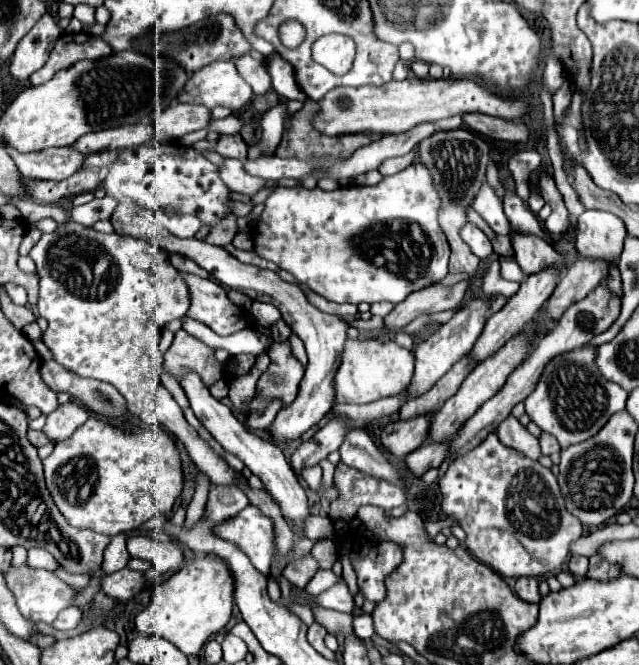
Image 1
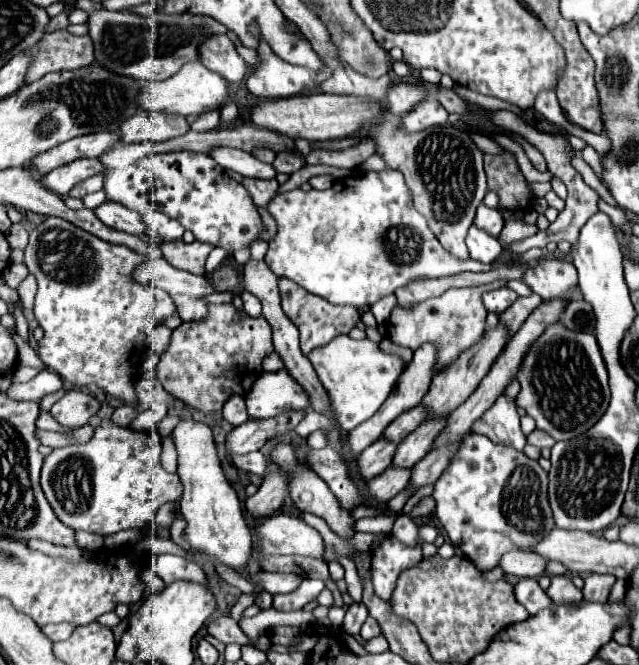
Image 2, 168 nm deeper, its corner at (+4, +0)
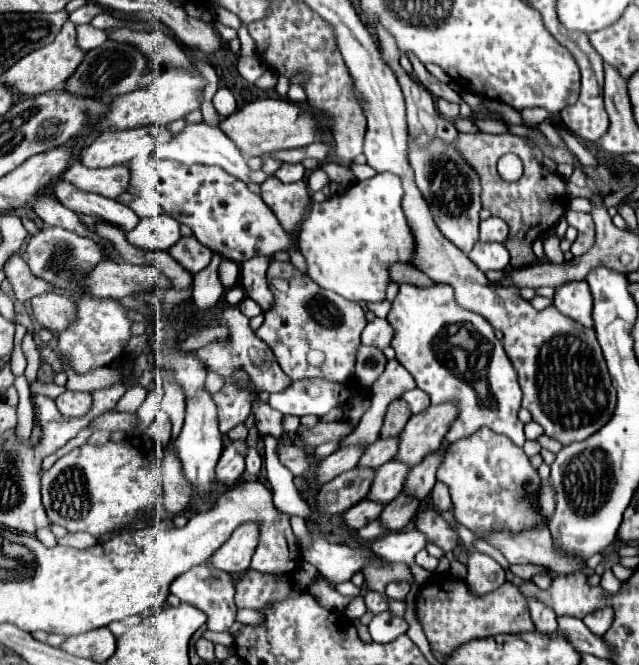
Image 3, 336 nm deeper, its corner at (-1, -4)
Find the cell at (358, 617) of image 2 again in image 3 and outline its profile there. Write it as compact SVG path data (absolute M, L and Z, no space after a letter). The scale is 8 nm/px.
M372 591L364 595L364 603L366 603L366 611L372 613L372 615L382 613L382 611L386 611L386 607L388 607L388 605L386 605L386 599L384 599L382 595L374 595Z

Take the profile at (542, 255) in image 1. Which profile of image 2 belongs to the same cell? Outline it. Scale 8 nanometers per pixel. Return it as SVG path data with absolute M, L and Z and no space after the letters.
M541 259L537 261L523 279L533 293L543 301L563 299L565 303L579 297L577 289L577 269L573 263L561 259Z

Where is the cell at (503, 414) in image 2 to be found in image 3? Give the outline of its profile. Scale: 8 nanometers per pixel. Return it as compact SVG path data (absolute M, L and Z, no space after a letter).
M450 285L400 287L388 321L394 329L390 345L396 351L396 359L414 377L416 387L426 391L432 403L458 399L460 415L446 433L444 443L454 443L488 427L506 435L514 445L524 445L524 423L518 421L522 391L516 371L502 341L496 339L494 327L482 315L460 307Z

